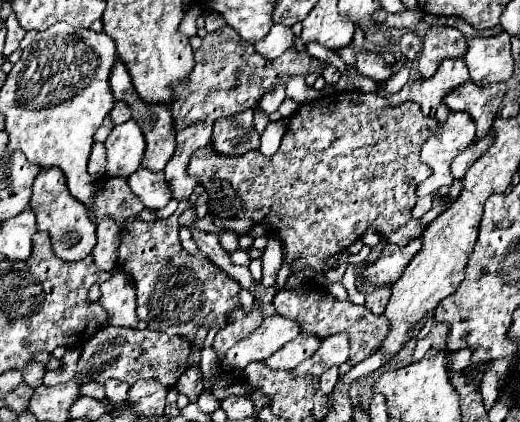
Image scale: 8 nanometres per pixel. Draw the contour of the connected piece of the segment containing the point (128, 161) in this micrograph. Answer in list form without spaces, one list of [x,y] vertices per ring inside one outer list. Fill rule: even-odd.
[[[131,119],[115,125],[105,141],[107,149],[107,175],[129,179],[141,165],[145,155],[145,137],[139,125]]]

